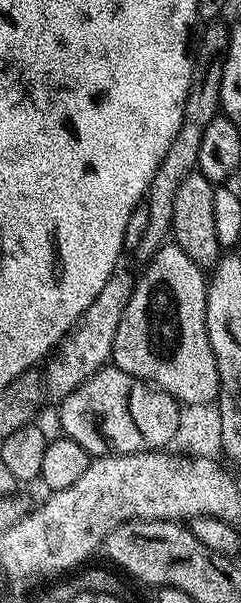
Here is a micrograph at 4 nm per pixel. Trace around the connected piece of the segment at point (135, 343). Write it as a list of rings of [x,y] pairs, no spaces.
[[[173,242],[164,243],[151,260],[146,261],[143,273],[134,281],[132,296],[121,314],[121,322],[117,328],[116,338],[110,359],[114,367],[125,374],[135,376],[162,392],[168,394],[180,405],[211,404],[219,394],[217,378],[217,362],[213,358],[213,350],[209,346],[209,338],[205,330],[205,310],[207,309],[207,281],[204,269],[200,268],[181,246]]]

